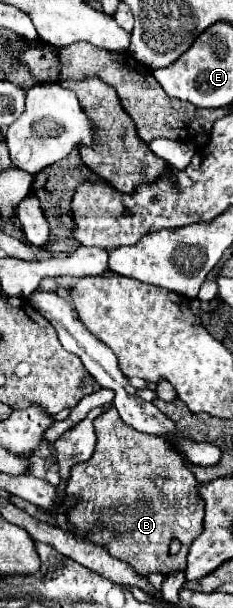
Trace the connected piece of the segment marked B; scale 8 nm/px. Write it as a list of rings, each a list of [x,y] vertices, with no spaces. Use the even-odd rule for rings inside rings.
[[[115,408],[103,412],[93,424],[97,432],[95,452],[91,460],[75,464],[71,468],[71,476],[65,488],[65,494],[79,496],[79,504],[69,512],[69,522],[75,526],[75,534],[85,536],[99,546],[107,546],[111,556],[129,562],[141,576],[153,572],[171,574],[177,570],[185,570],[189,546],[203,530],[205,504],[201,500],[201,494],[197,492],[197,478],[165,438],[141,434],[131,426],[125,426]],[[173,540],[181,542],[179,554],[169,552]]]

